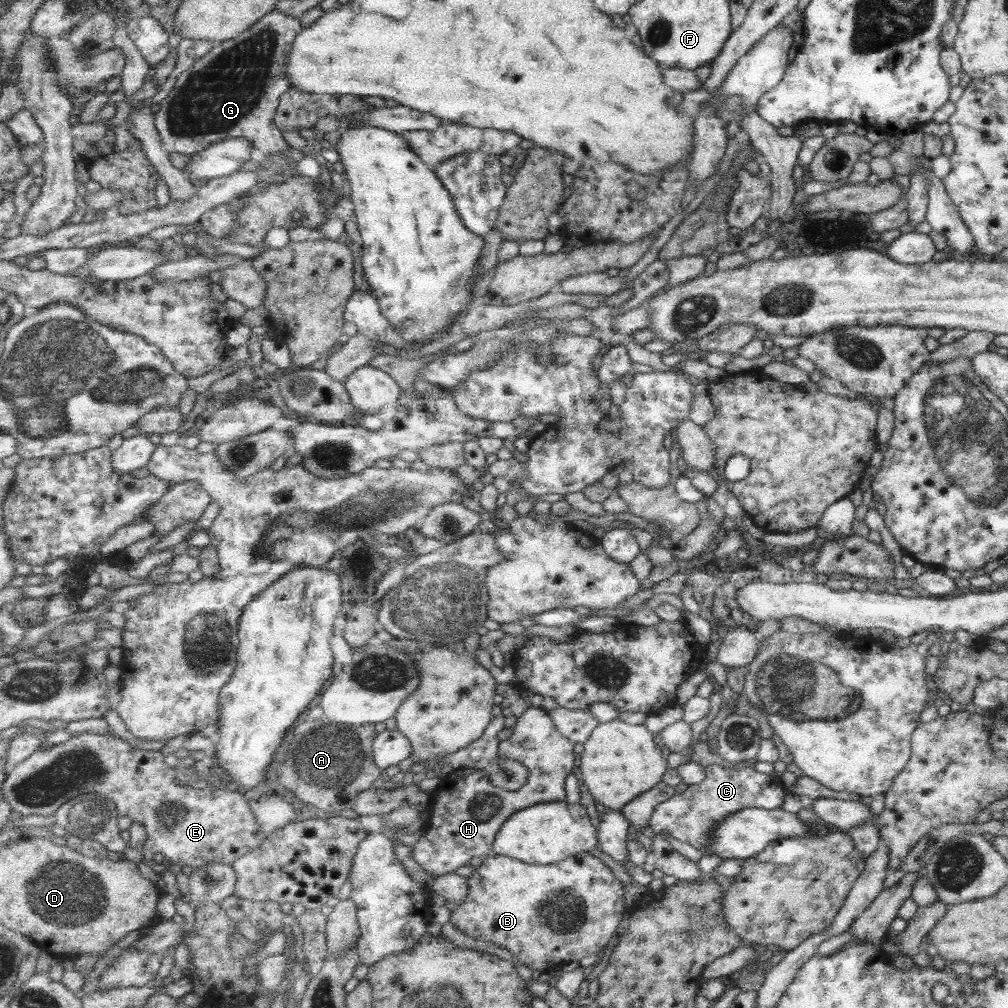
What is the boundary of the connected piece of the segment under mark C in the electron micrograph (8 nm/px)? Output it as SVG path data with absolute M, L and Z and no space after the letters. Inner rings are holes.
M711 764L703 768L704 780L697 785L689 785L687 789L662 802L655 808L652 820L648 823L655 834L671 835L677 840L688 842L703 854L707 854L707 841L710 830L725 816L738 812L743 808L765 808L774 810L781 808L786 788L776 775L759 774L751 766L733 766L723 768Z

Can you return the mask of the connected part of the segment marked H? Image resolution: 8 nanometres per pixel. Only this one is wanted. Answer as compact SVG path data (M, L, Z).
M533 706L527 708L517 717L512 735L501 742L498 751L501 759L517 761L529 770L527 783L520 790L512 791L509 788L494 786L489 772L477 769L466 770L465 768L456 771L447 769L445 779L430 795L431 799L428 805L430 820L421 838L411 847L412 858L435 880L443 874L451 874L457 868L469 864L469 860L475 856L489 856L494 850L495 837L512 815L537 803L566 800L565 780L569 774L572 774L573 768L575 768L575 758L577 758L573 746L574 743L569 738L559 734L559 730L557 730L548 711Z

